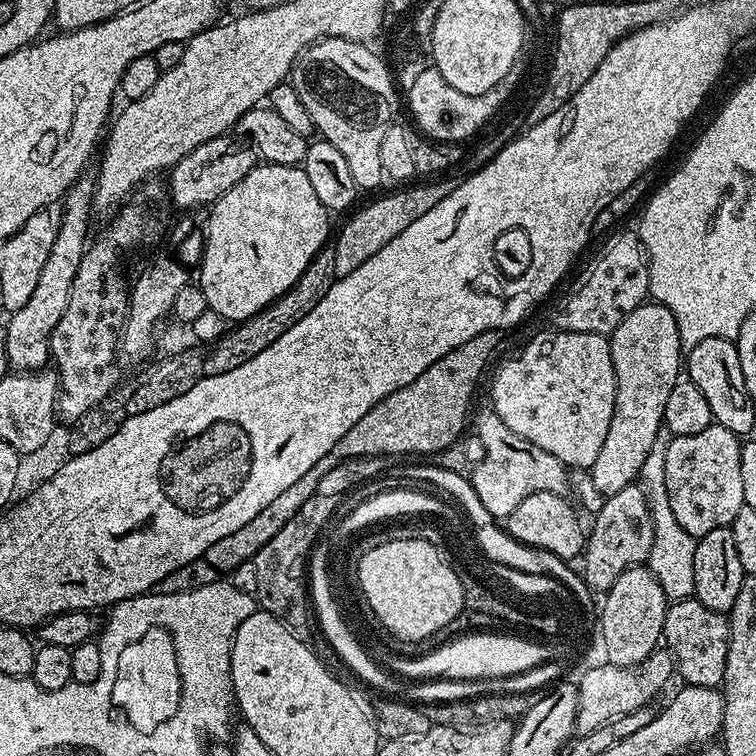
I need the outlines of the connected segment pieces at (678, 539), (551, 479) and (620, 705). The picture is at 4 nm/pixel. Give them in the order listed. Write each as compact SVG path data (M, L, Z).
M661 426L658 430L658 438L654 446L650 446L650 454L646 454L646 462L642 462L642 470L638 477L640 489L646 494L646 502L650 510L650 518L654 526L654 542L650 546L650 554L646 567L652 572L654 578L658 580L658 586L662 586L665 596L669 601L685 600L692 596L694 590L694 550L696 549L697 537L691 536L686 530L682 530L682 525L678 518L674 518L674 510L670 506L670 494L666 490L666 450L670 433L667 428Z
M491 407L484 409L476 416L476 428L474 434L481 440L484 447L484 456L470 469L470 479L482 505L495 518L506 518L530 494L549 492L564 496L568 488L569 469L564 467L554 454L546 454L542 446L534 446L526 438L518 438L502 418L492 411Z
M667 650L650 653L643 664L635 668L623 668L607 662L596 664L581 674L576 684L578 694L578 710L576 711L576 736L590 734L590 730L598 730L598 726L612 724L626 714L651 705L652 699L664 688L664 683L674 676L673 658Z

